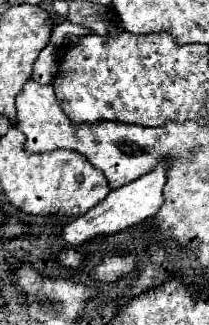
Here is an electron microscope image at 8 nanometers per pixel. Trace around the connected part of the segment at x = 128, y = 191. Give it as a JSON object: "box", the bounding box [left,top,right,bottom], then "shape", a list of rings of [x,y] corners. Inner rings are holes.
{"box":[62,161,168,249],"shape":[[[160,161],[152,173],[146,173],[144,177],[140,177],[140,179],[136,179],[116,191],[110,191],[104,201],[100,201],[88,213],[70,221],[62,229],[62,239],[68,243],[68,247],[76,249],[76,247],[88,245],[90,241],[94,241],[98,237],[110,237],[110,235],[122,233],[128,227],[144,221],[146,217],[152,217],[160,209],[160,203],[162,203],[162,187],[166,181],[166,171],[168,171],[168,163]]]}

